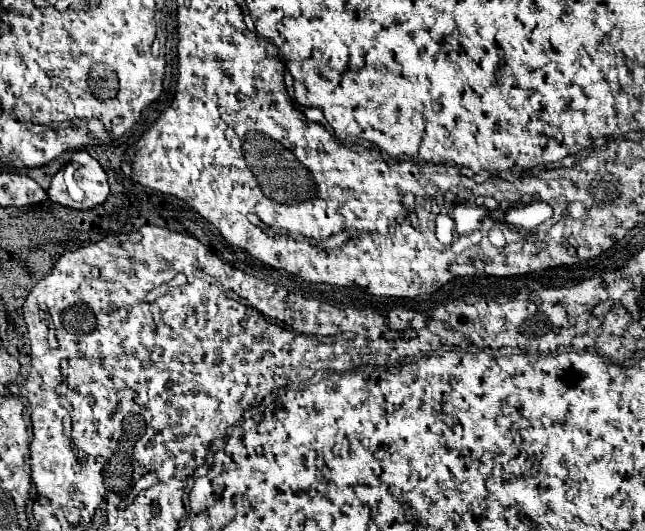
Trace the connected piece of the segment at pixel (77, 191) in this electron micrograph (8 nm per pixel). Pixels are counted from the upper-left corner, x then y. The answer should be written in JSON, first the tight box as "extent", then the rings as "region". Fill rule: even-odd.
{"extent":[47,151,109,209],"region":[[[77,151],[73,159],[53,177],[47,189],[49,199],[71,209],[93,209],[109,195],[109,183],[103,167],[85,151]]]}

